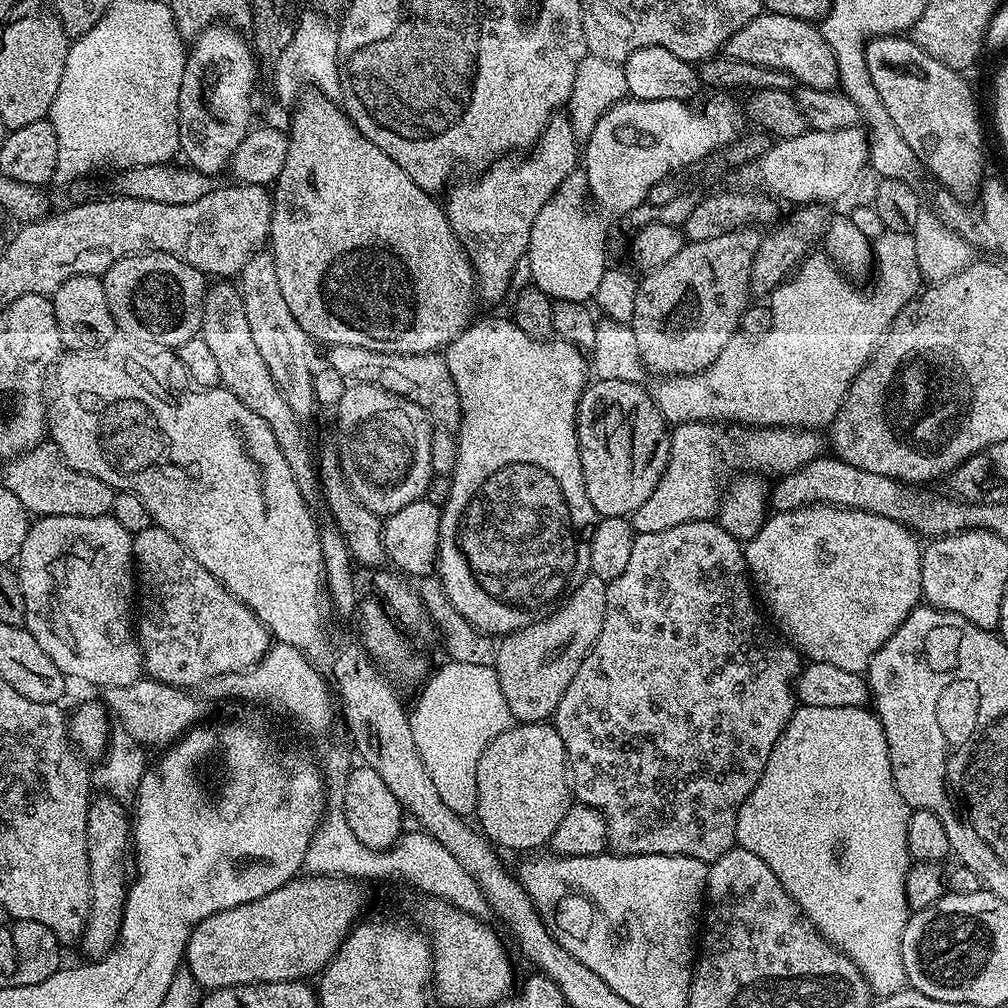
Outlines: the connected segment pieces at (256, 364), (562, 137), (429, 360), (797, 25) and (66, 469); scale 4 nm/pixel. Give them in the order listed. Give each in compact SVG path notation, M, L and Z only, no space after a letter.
M214 282L207 287L198 334L213 352L213 357L217 359L221 385L270 426L303 501L309 508L319 509L323 505L322 487L315 469L315 457L312 451L310 452L310 446L301 429L302 422L287 405L277 389L277 384L270 376L270 370L267 369L266 362L263 361L262 354L259 353L258 346L251 337L250 324L246 322L239 289L233 283Z
M553 118L544 127L543 134L527 154L495 160L477 175L480 176L477 180L453 183L447 189L448 221L458 242L472 259L476 290L481 301L500 300L510 292L512 275L518 262L525 259L538 212L563 180L578 168L578 139L572 121L560 119Z
M334 344L327 349L327 367L338 370L342 378L357 384L373 384L387 392L398 394L422 409L433 425L449 430L459 429L460 403L454 378L446 366L443 355L435 352L426 354L390 354L378 350L366 350L366 346Z
M761 11L760 15L746 22L742 30L737 30L734 38L726 41L722 52L732 60L782 70L805 88L833 91L840 83L838 62L819 27L815 23L786 14Z
M39 444L31 452L23 452L3 465L2 486L22 502L24 509L33 517L41 516L107 516L117 491L106 482L85 472L74 470L55 444Z

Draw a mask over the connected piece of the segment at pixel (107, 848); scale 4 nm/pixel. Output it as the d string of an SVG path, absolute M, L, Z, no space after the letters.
M111 794L97 795L88 805L86 814L86 850L90 862L90 914L84 927L82 945L89 961L101 960L111 948L116 945L116 939L120 937L122 926L122 914L124 913L124 898L128 893L129 877L124 877L124 859L130 856L130 814L124 810L125 801L117 800Z

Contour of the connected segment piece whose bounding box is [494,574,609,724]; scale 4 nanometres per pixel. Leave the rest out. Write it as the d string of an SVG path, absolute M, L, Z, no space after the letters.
M589 574L551 614L517 632L509 632L499 641L494 667L513 721L543 724L555 717L566 686L578 674L578 666L582 666L584 655L592 649L602 630L608 586L609 581Z

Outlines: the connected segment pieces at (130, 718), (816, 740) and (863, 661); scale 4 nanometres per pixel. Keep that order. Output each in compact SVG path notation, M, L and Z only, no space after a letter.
M142 678L130 686L110 686L103 689L102 700L109 713L118 719L119 727L128 731L140 744L167 746L176 743L189 728L205 719L203 699L195 700L183 688L171 688L161 680Z
M800 706L793 712L786 730L778 738L774 750L770 750L770 758L762 770L762 778L754 786L751 794L745 798L736 812L736 844L750 850L750 854L758 854L770 870L774 870L774 878L782 882L786 894L800 907L815 928L831 942L831 944L847 954L860 968L869 988L877 997L898 994L909 987L906 966L902 966L902 930L906 926L910 909L906 898L906 874L909 864L913 863L912 855L906 846L906 826L910 822L913 809L898 794L896 783L892 777L890 754L886 746L886 734L880 725L875 711L863 708L839 708L838 706Z
M808 504L804 508L795 508L789 512L773 511L765 519L762 530L758 530L758 534L754 534L754 538L746 541L743 550L744 560L748 563L750 580L754 585L755 595L759 597L762 604L762 599L764 599L765 605L763 604L763 607L766 612L766 607L768 607L769 613L767 612L767 615L770 620L770 615L772 615L773 622L771 620L771 623L778 629L779 635L787 643L791 644L800 653L801 657L807 658L809 661L830 662L833 666L840 667L841 670L850 670L861 674L867 673L868 663L873 654L888 641L890 634L894 634L894 630L898 630L898 626L902 626L904 619L922 600L920 591L922 586L922 570L920 569L921 541L903 524L886 518L882 514L863 512L853 508L838 508L830 504Z

